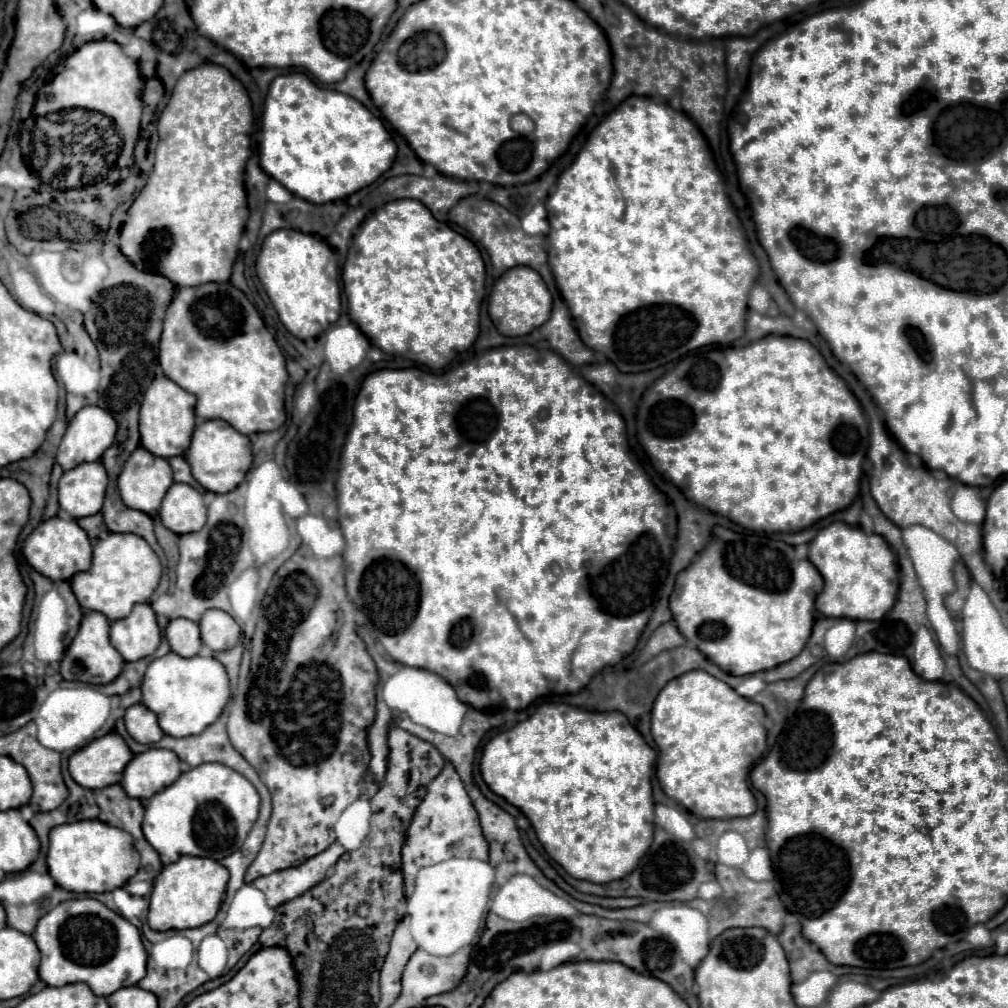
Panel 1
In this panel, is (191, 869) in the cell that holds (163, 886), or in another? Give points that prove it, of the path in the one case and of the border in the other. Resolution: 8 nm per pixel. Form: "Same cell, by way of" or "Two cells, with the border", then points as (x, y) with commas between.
Same cell, by way of (175, 871)

